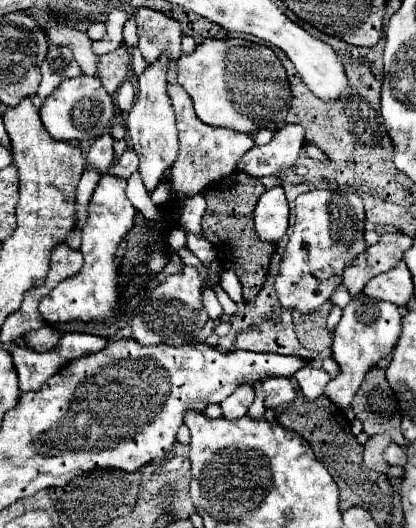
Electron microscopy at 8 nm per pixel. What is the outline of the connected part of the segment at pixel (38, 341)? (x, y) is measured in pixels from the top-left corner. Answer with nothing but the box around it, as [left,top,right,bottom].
[26,325,60,351]

